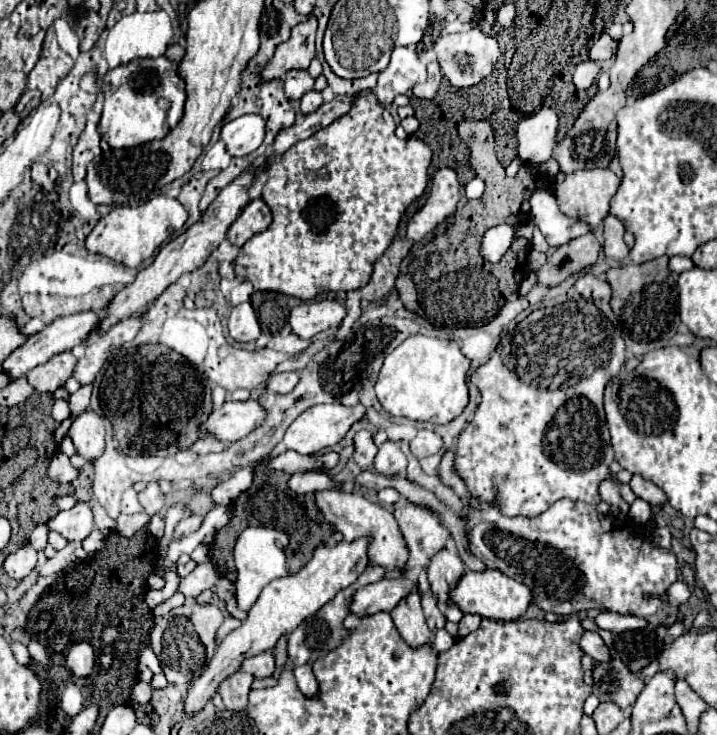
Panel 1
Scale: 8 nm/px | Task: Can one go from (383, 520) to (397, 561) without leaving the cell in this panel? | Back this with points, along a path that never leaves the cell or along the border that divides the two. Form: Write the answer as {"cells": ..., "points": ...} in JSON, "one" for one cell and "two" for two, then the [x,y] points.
{"cells":"one","points":[[391,542]]}

